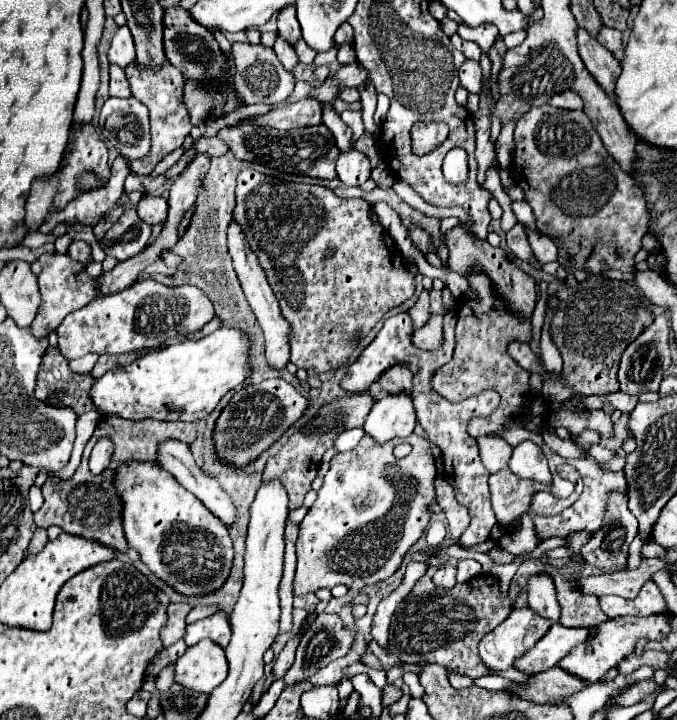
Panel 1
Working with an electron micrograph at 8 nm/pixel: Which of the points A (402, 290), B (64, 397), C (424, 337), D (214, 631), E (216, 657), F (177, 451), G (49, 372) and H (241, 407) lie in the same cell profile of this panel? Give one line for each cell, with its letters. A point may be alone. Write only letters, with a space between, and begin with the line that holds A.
A
B G
C
D
E
F
H

